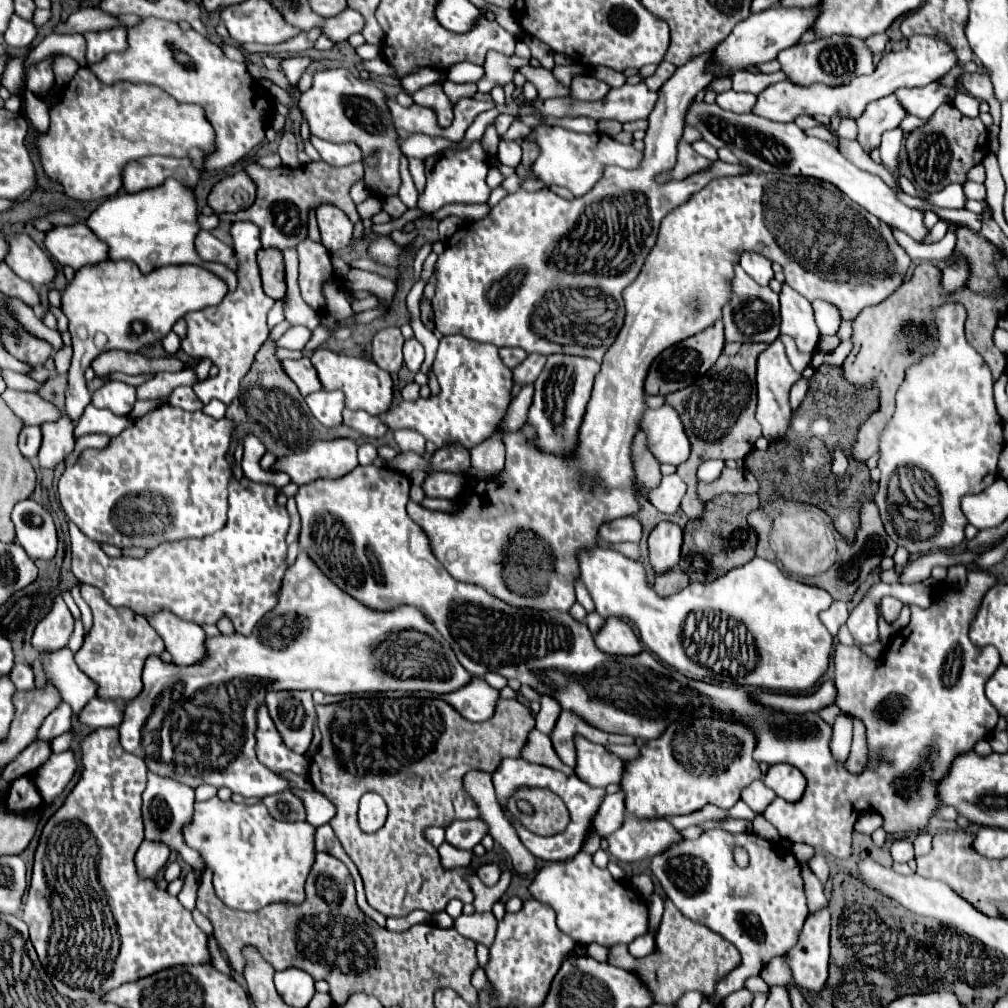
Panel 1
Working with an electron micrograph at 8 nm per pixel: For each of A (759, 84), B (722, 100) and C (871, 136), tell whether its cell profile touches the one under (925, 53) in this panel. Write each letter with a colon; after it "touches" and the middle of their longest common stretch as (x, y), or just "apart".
A: touches (769, 85)
B: touches (754, 103)
C: touches (873, 101)

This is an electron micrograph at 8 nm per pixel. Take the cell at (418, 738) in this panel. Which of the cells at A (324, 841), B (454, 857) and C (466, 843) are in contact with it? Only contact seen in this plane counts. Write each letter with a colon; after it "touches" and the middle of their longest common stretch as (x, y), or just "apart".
A: touches (340, 841)
B: touches (446, 867)
C: touches (461, 819)

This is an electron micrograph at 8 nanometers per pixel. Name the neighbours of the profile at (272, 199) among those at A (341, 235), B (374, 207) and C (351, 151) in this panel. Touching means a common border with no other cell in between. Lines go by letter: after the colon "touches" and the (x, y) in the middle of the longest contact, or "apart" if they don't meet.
A: touches (337, 207)
B: touches (357, 212)
C: touches (339, 166)

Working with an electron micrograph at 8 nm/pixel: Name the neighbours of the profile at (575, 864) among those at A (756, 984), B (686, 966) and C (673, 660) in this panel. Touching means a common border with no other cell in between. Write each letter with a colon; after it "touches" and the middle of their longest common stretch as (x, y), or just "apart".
A: apart
B: touches (617, 944)
C: apart

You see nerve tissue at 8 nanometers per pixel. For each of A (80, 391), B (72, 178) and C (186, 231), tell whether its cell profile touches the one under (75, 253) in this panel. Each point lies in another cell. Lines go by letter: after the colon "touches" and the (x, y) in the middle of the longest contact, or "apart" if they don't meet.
A: touches (91, 265)
B: apart
C: touches (99, 239)

